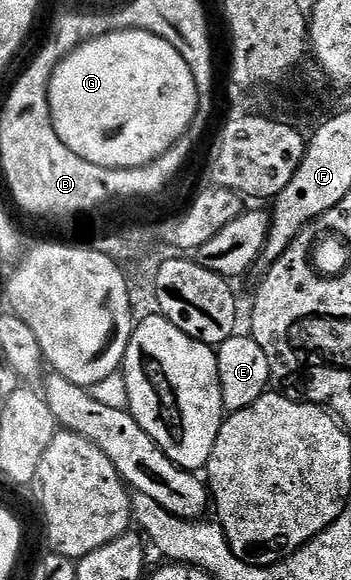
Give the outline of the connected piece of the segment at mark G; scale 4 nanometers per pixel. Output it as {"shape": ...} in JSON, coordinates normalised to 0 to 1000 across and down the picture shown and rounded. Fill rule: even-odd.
{"shape":[[[308,53],[305,59],[282,60],[251,74],[234,74],[160,112],[134,166],[145,183],[151,222],[162,222],[162,236],[174,243],[185,243],[185,250],[197,250],[197,257],[208,257],[208,264],[219,264],[219,271],[279,288],[311,291],[379,291],[402,284],[425,284],[439,274],[459,271],[459,264],[479,260],[519,233],[530,233],[547,224],[544,210],[558,210],[567,197],[561,147],[550,140],[550,126],[538,119],[538,112],[527,112],[527,98],[516,98],[516,91],[504,91],[504,84],[493,84],[493,78],[481,78],[481,71],[422,53]]]}

